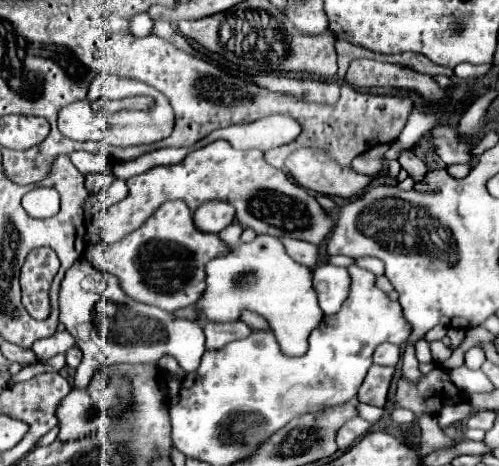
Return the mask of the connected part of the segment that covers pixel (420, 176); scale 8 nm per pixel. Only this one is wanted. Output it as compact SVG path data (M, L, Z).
M403 152L403 154L399 156L399 162L401 162L401 166L409 172L409 176L415 180L415 186L413 186L413 188L417 188L417 190L421 190L421 192L433 192L433 188L425 182L427 166L425 166L423 160L419 160L413 152Z

